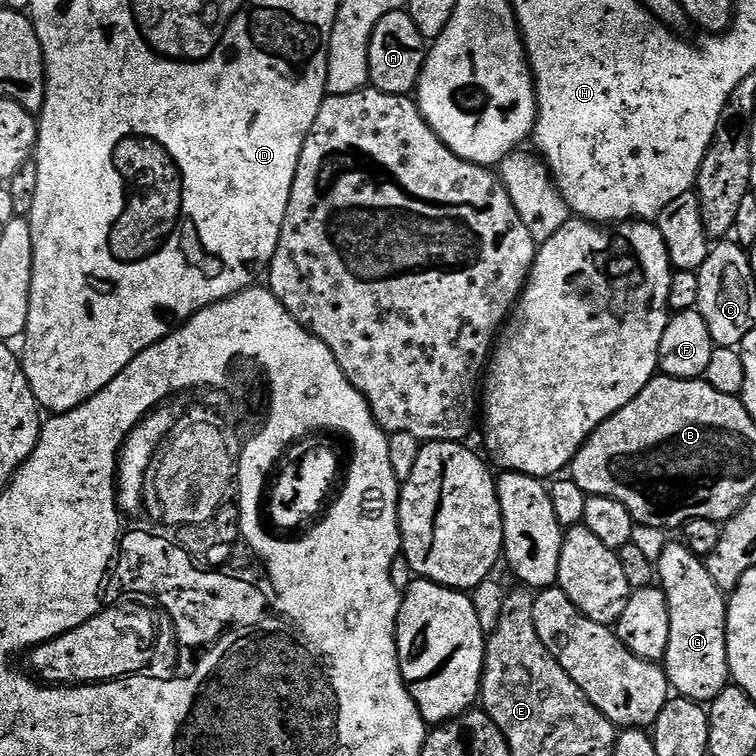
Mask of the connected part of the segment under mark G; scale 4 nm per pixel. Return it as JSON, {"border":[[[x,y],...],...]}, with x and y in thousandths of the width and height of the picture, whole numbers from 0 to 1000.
{"border":[[[886,717],[876,728],[876,738],[866,742],[870,775],[881,786],[886,807],[886,849],[876,882],[884,894],[888,914],[896,922],[922,929],[940,929],[954,913],[964,909],[963,892],[963,794],[960,786],[939,765],[935,745],[917,733],[902,717]]]}

